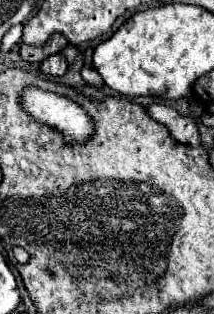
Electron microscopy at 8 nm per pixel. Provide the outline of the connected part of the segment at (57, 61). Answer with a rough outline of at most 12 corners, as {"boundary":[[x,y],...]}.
{"boundary":[[62,53],[46,57],[40,69],[46,75],[66,73],[68,61]]}

